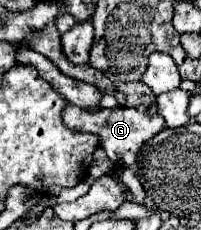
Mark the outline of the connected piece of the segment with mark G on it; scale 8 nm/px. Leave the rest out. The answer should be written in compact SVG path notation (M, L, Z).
M68 105L68 109L64 109L64 121L68 125L72 125L72 129L96 133L100 137L100 147L104 147L110 161L122 163L126 167L134 165L134 161L138 159L138 153L140 153L138 149L142 145L146 145L146 141L152 135L166 129L162 115L138 113L138 109L132 109L132 107L116 107L116 109L100 109L100 113L84 113L84 109L76 109L76 105Z

